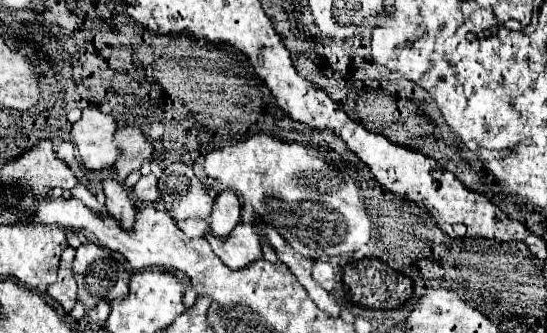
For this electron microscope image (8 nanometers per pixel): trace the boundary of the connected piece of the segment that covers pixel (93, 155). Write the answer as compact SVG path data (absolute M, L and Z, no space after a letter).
M94 107L82 111L82 119L72 127L74 143L80 151L84 165L92 171L108 169L116 163L120 149L114 141L116 121Z

